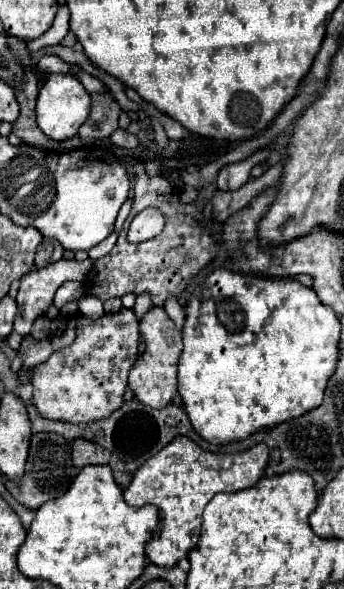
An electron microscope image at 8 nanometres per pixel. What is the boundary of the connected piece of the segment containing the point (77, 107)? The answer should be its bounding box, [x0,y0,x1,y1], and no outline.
[36,74,90,140]

